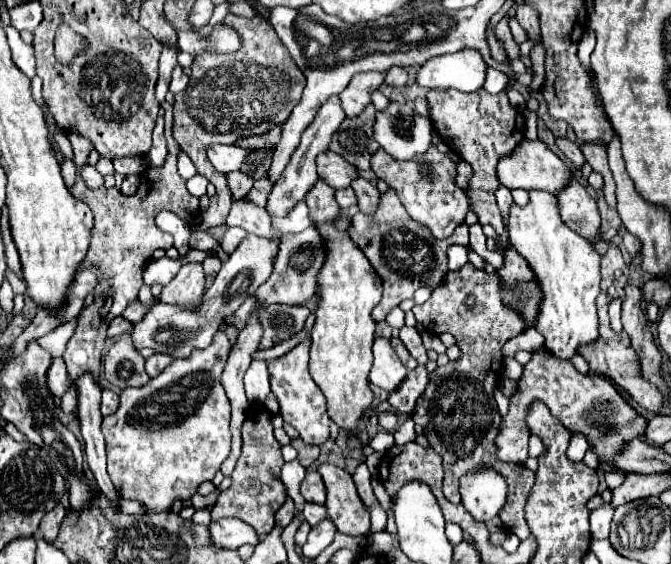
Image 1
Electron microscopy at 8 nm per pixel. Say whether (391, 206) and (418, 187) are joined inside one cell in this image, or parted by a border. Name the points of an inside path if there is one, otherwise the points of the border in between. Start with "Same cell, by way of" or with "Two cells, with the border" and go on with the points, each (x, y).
Two cells, with the border (390, 188), (397, 192), (407, 213), (417, 223), (428, 228), (437, 239), (449, 238), (455, 232), (455, 229), (464, 223)

